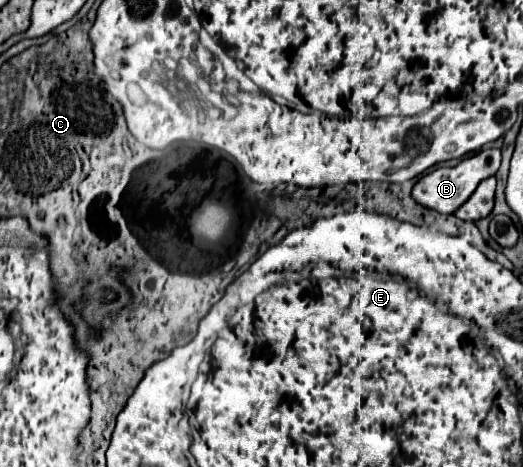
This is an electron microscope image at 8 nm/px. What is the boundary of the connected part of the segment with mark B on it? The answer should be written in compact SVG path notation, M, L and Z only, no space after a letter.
M488 148L488 150L480 150L478 154L474 154L470 158L464 158L458 166L440 166L440 168L432 170L430 174L424 174L416 182L412 196L418 204L422 204L426 208L432 208L440 214L454 214L474 194L474 190L478 188L478 184L482 180L486 180L498 172L500 160L502 160L500 148Z

